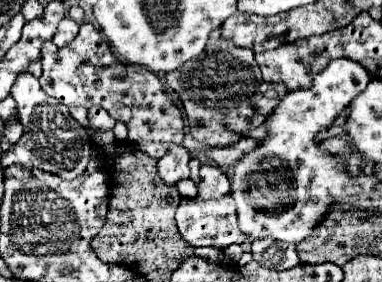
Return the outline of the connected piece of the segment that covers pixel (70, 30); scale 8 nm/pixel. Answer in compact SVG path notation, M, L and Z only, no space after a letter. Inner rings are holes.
M65 17L65 19L59 23L57 33L53 35L53 43L55 43L57 47L67 47L67 45L75 39L77 33L79 33L79 23L73 21L73 19L69 19L69 17Z

